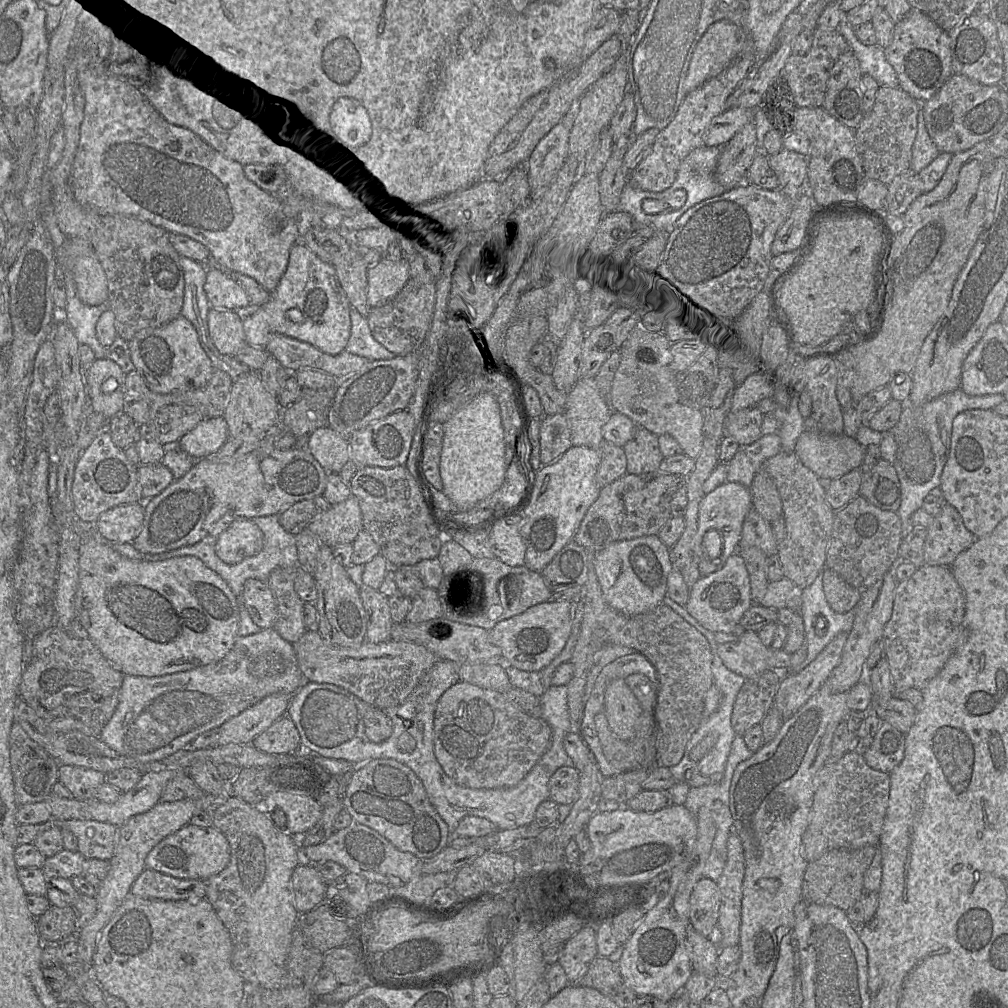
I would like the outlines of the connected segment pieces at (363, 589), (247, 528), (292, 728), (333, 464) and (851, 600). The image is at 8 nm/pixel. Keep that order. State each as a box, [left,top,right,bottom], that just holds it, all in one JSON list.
[[359,586,394,644],[215,517,264,565],[251,715,301,754],[306,426,349,473],[822,569,861,612]]

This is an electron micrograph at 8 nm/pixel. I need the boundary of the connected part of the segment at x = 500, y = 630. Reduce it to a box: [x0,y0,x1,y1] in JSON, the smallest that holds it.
[489,601,571,672]

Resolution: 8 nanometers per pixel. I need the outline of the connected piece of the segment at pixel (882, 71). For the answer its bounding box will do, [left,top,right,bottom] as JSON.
[837,19,899,87]

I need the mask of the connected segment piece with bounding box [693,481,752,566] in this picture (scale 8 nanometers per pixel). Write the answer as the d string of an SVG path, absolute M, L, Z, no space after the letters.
M724 482L710 493L703 496L699 503L698 527L693 537L693 551L695 544L703 551L703 537L709 530L716 530L721 535L721 555L718 558L709 559L711 562L722 563L724 566L728 557L736 553L742 533L744 519L752 509L750 488L746 488L737 482Z

